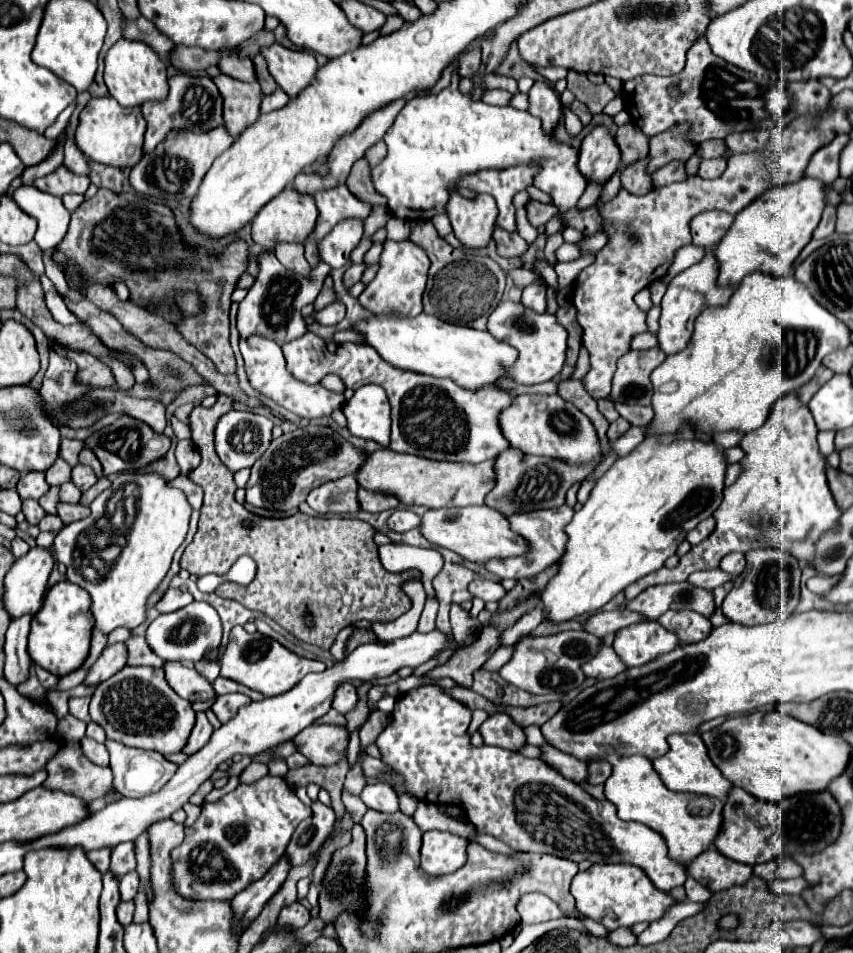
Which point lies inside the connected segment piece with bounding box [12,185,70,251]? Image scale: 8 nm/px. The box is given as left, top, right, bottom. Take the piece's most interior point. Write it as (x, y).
(53, 218)

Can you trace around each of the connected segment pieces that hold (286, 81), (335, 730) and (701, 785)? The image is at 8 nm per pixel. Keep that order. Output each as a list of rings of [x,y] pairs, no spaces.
[[[278,43],[262,49],[262,55],[268,61],[268,69],[276,83],[290,95],[296,97],[310,79],[314,77],[318,63],[310,51],[292,51]]]
[[[310,725],[294,737],[298,751],[314,765],[336,765],[348,759],[348,729],[342,725]]]
[[[690,733],[690,735],[672,735],[668,737],[670,743],[670,751],[664,757],[658,757],[656,761],[652,761],[654,769],[658,771],[658,775],[662,777],[664,785],[672,791],[688,791],[688,793],[700,793],[700,795],[710,795],[716,799],[726,799],[728,793],[732,791],[734,783],[728,781],[720,769],[710,761],[708,753],[706,753],[706,745],[700,739],[698,733]]]

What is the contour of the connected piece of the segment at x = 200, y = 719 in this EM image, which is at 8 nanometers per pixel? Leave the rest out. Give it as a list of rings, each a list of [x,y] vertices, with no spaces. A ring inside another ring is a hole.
[[[202,711],[196,713],[196,725],[194,725],[194,729],[192,729],[192,735],[190,735],[190,739],[188,739],[188,745],[186,745],[182,751],[188,753],[188,755],[200,751],[200,749],[208,743],[212,731],[214,731],[214,727],[212,727],[210,721],[206,719],[206,713],[202,713]]]

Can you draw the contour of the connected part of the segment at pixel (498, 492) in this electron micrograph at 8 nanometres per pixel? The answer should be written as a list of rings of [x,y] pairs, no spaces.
[[[506,449],[496,457],[494,461],[494,473],[496,473],[496,485],[492,491],[486,495],[486,505],[500,511],[504,517],[518,515],[518,513],[530,513],[536,509],[554,509],[564,505],[566,501],[566,491],[582,481],[600,461],[594,461],[592,465],[584,467],[570,467],[564,465],[562,461],[552,461],[544,457],[532,457],[520,453],[520,449]]]

